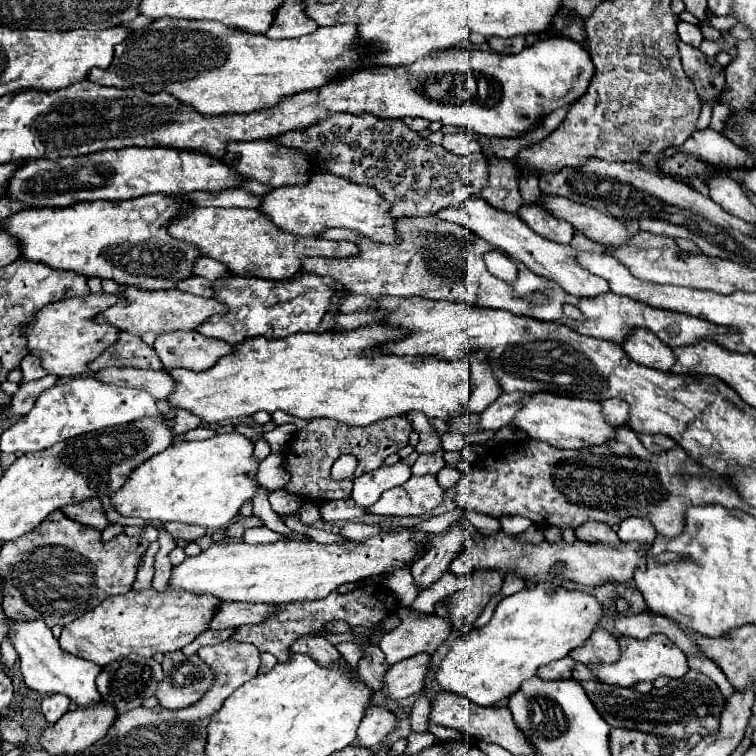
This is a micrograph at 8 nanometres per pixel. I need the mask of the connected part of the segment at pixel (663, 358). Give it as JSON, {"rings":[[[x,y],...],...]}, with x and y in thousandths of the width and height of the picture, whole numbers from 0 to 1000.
{"rings":[[[841,433],[825,448],[823,462],[841,478],[862,488],[884,491],[892,483],[892,470],[884,456],[878,456],[865,440],[852,433]]]}

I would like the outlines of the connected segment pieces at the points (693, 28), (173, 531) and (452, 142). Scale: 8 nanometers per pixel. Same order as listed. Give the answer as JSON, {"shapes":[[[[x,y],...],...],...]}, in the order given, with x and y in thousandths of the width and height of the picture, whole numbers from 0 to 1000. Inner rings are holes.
{"shapes":[[[[897,28],[897,49],[899,49],[902,57],[910,57],[915,62],[926,62],[926,57],[931,52],[923,33],[913,33],[913,30],[905,30],[905,28]]],[[[217,692],[214,694],[214,700],[220,702],[220,705],[225,705],[233,716],[235,713],[241,713],[241,716],[259,716],[262,710],[267,710],[267,708],[272,708],[272,700],[267,700],[267,697],[259,697],[259,694],[235,694],[235,692]]],[[[598,176],[598,179],[590,179],[587,181],[587,187],[585,187],[585,192],[590,194],[590,197],[598,197],[601,202],[606,202],[606,205],[622,205],[622,202],[632,202],[632,200],[638,200],[638,194],[635,194],[635,189],[627,184],[627,179],[622,179],[622,176]]]]}

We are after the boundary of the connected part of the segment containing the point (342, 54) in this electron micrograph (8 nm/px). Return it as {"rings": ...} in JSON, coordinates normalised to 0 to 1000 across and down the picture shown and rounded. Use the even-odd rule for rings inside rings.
{"rings":[[[214,22],[201,28],[185,41],[177,41],[167,54],[151,62],[151,78],[143,91],[122,91],[116,107],[161,115],[161,118],[188,118],[193,123],[220,120],[238,136],[257,142],[267,152],[294,152],[294,149],[331,149],[339,144],[352,144],[365,139],[373,128],[418,118],[447,102],[455,91],[468,89],[474,78],[471,70],[471,36],[463,30],[421,36],[415,44],[392,52],[357,52],[352,46],[325,44],[317,38],[299,38],[288,28],[251,28],[251,25],[225,25]]]}

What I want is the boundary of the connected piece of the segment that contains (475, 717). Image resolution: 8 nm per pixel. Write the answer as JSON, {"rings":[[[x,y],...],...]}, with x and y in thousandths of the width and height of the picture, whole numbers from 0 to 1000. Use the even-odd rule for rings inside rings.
{"rings":[[[579,914],[574,919],[574,925],[569,927],[566,954],[574,959],[585,959],[585,962],[590,959],[590,962],[606,964],[612,971],[634,980],[664,985],[677,999],[701,999],[701,985],[696,985],[696,975],[690,975],[690,970],[685,970],[685,962],[680,959],[677,943],[672,935],[622,933],[622,927],[616,922],[601,922],[601,917]]]}

